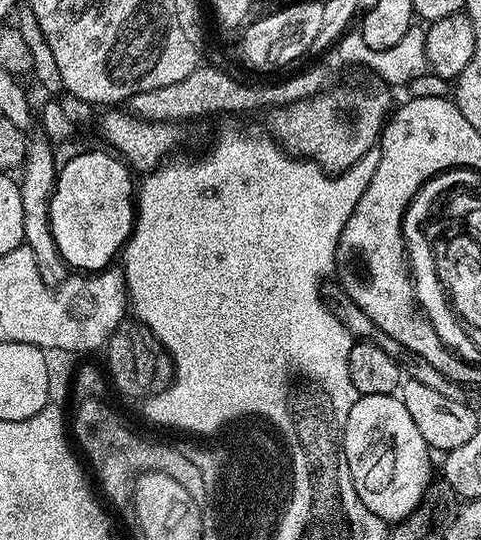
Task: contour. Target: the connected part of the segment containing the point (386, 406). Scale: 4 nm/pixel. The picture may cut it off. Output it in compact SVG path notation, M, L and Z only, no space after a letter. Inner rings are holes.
M398 394L356 398L345 425L343 452L361 501L377 517L385 521L406 519L424 502L423 494L431 483L433 451Z

